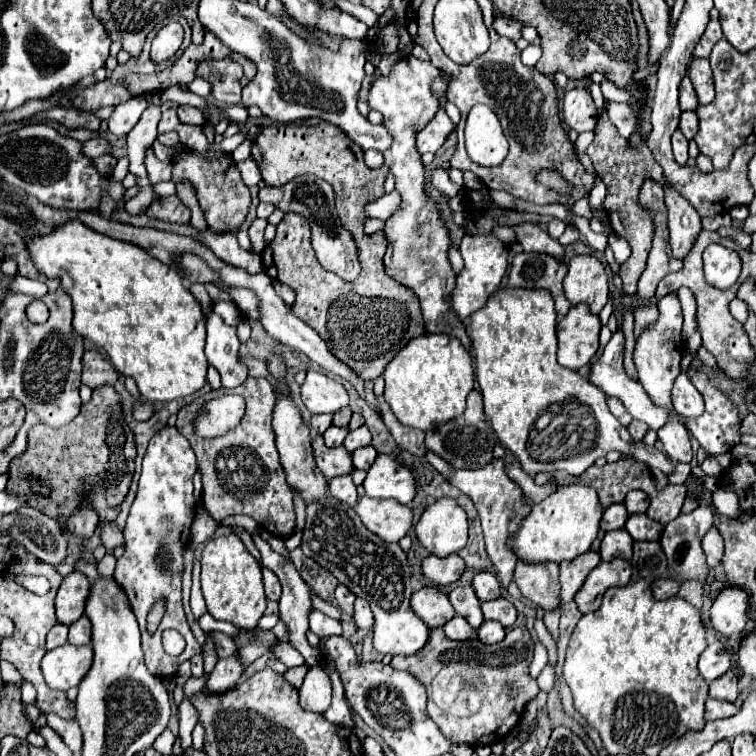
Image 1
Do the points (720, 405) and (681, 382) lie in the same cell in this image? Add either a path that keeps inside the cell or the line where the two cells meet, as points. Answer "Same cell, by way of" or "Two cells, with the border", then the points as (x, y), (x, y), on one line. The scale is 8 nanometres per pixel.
Two cells, with the border (682, 416), (696, 419), (705, 413), (703, 395), (685, 373)

